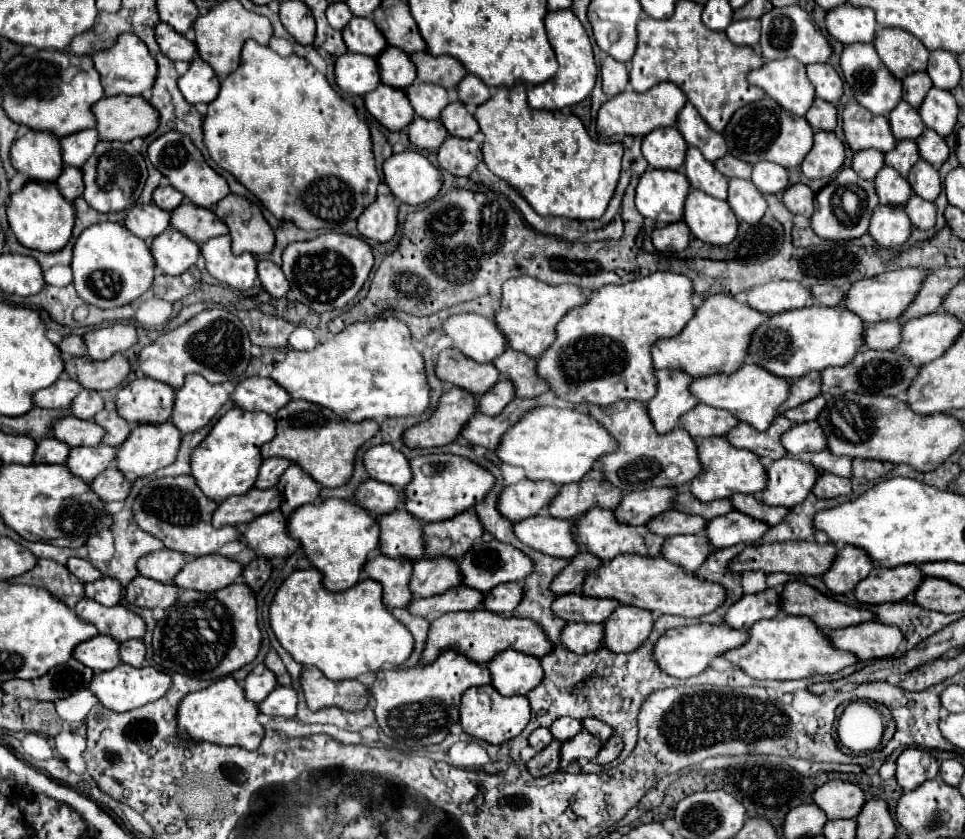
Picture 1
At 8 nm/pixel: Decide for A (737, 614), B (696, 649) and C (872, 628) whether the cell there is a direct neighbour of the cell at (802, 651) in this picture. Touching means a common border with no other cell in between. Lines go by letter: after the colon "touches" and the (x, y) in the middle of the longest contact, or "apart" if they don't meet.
A: touches (764, 618)
B: touches (740, 645)
C: touches (841, 649)

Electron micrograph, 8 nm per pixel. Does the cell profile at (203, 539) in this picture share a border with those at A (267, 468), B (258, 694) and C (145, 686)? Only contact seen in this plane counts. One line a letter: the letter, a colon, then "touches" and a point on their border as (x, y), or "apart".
A: apart
B: apart
C: apart

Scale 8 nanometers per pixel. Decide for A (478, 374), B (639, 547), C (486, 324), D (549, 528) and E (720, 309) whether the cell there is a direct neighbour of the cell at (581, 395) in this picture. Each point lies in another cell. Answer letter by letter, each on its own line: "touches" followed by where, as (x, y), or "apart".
A: apart
B: apart
C: apart
D: apart
E: touches (669, 338)

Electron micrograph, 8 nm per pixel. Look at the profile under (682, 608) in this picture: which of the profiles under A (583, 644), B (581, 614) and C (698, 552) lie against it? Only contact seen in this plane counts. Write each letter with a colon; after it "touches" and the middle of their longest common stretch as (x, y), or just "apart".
A: apart
B: touches (601, 597)
C: touches (676, 563)

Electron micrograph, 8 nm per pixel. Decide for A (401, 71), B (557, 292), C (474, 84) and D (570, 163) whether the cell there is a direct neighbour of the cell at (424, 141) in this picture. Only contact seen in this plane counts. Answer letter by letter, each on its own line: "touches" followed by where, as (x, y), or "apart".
A: apart
B: apart
C: apart
D: apart

